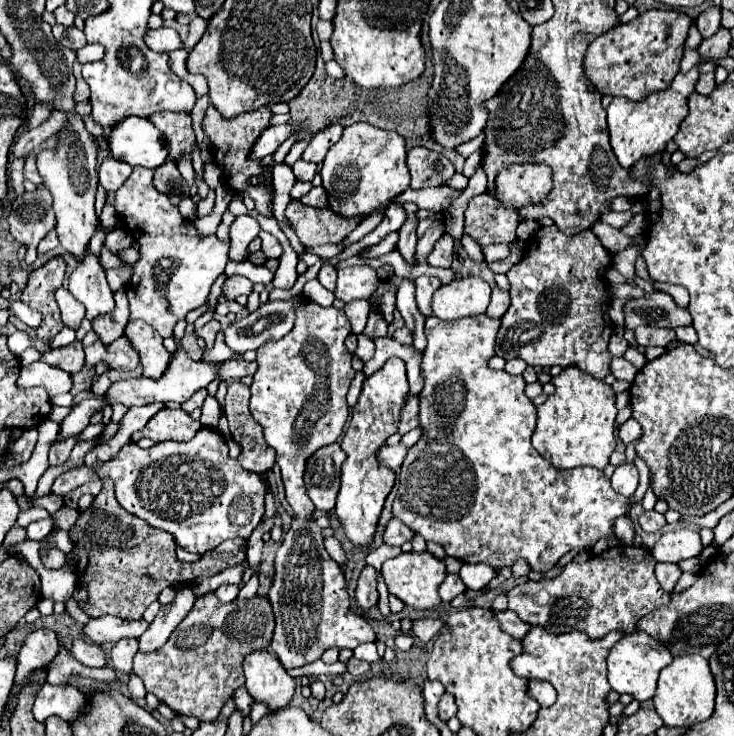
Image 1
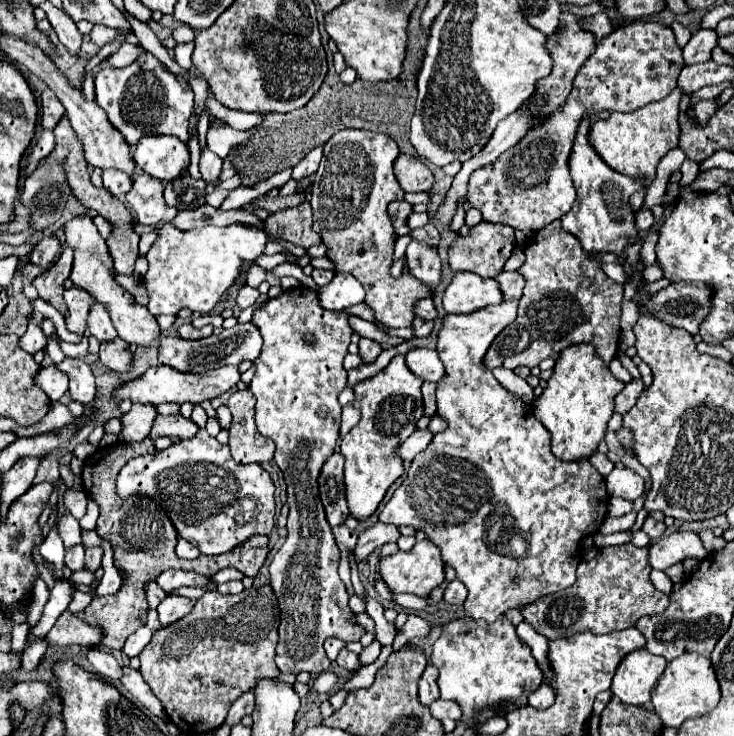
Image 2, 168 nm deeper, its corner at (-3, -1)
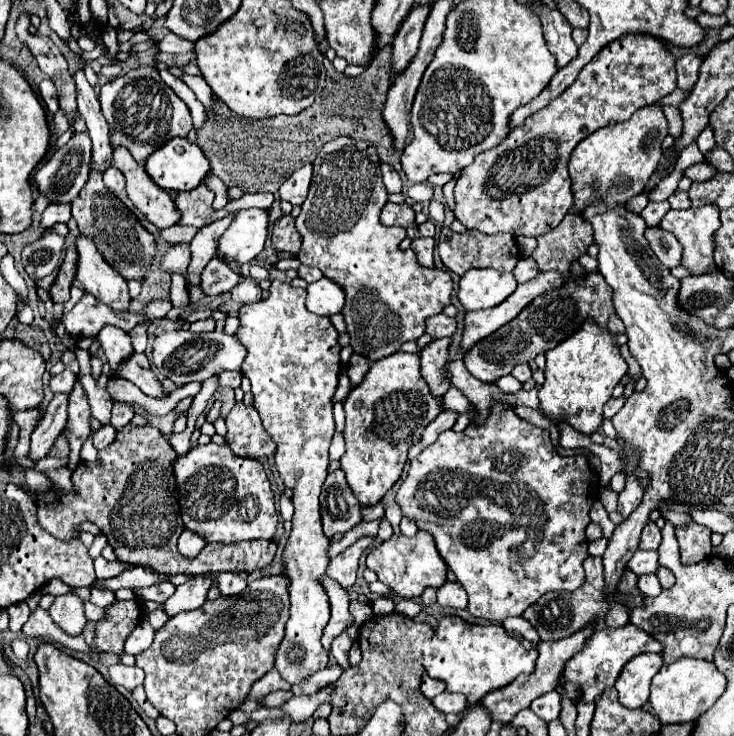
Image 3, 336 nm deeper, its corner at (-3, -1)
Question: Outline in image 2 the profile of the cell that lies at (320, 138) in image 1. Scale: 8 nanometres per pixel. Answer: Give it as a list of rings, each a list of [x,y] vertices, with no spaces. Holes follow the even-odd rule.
[[[318,145],[316,149],[312,149],[312,151],[304,157],[304,161],[300,161],[300,165],[294,167],[294,171],[292,171],[292,179],[294,179],[294,181],[300,181],[300,179],[310,177],[312,173],[316,173],[318,163],[320,163],[320,157],[322,157],[322,149],[324,149],[324,145]]]

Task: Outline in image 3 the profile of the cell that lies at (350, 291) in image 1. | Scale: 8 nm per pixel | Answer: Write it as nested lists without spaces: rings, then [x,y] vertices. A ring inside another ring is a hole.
[[[322,277],[316,283],[310,283],[306,291],[308,291],[306,307],[316,315],[330,317],[340,313],[340,309],[344,307],[344,289],[340,289],[340,285],[336,285],[334,281],[328,281],[326,277]]]

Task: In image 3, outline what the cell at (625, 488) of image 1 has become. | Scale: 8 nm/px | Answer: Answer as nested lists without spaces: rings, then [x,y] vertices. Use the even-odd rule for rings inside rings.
[[[628,471],[626,473],[626,485],[624,489],[620,491],[620,497],[618,497],[618,511],[622,513],[622,517],[626,519],[642,501],[642,485],[640,485],[640,479],[636,477],[634,471]]]

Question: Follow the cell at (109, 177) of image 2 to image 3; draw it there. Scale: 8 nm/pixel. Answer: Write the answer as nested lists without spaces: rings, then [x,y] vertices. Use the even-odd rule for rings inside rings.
[[[110,167],[108,171],[104,171],[104,185],[106,185],[106,187],[112,191],[112,193],[124,191],[126,181],[124,181],[122,171],[120,171],[120,169],[116,169],[116,167]]]

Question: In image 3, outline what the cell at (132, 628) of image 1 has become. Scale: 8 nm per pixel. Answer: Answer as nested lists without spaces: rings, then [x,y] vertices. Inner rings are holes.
[[[66,593],[66,595],[58,595],[52,607],[48,609],[52,621],[68,635],[80,635],[86,625],[86,617],[80,603],[82,603],[80,597]]]

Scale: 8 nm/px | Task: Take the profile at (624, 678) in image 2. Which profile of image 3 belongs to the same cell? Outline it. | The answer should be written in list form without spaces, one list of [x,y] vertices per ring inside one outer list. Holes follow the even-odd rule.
[[[652,653],[636,655],[636,659],[628,661],[628,665],[622,669],[616,681],[620,703],[628,709],[642,707],[650,697],[650,681],[660,671],[662,665],[664,661],[660,659],[660,655]]]

